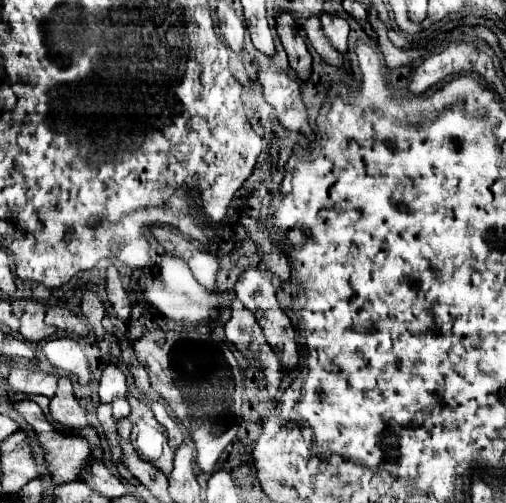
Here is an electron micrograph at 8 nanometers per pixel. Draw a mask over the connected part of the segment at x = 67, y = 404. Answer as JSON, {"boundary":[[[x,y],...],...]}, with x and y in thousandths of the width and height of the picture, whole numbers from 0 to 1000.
{"boundary":[[[117,751],[117,771],[113,771],[113,783],[101,791],[97,815],[101,815],[101,827],[132,851],[168,851],[172,847],[172,827],[144,783],[140,751]]]}

